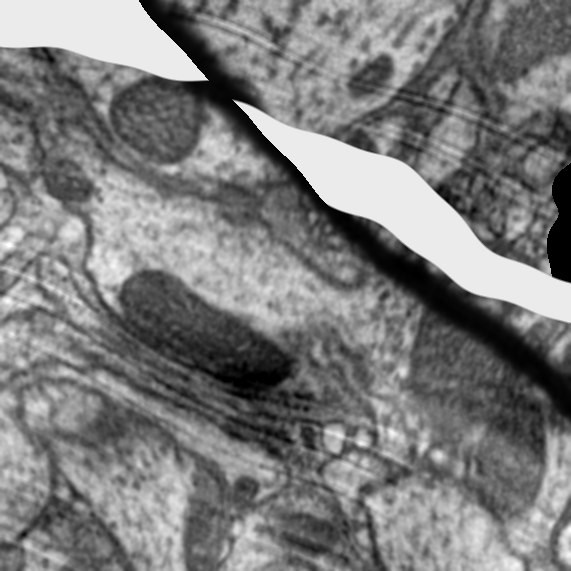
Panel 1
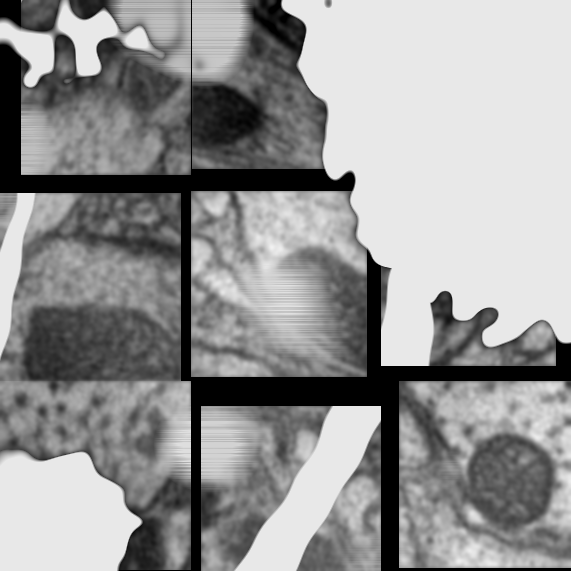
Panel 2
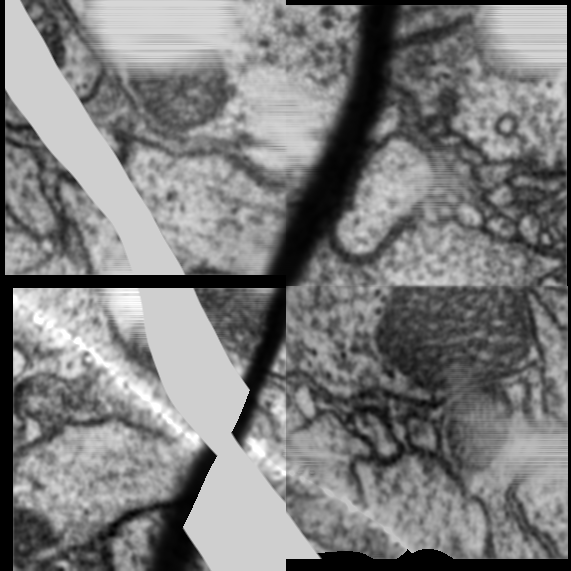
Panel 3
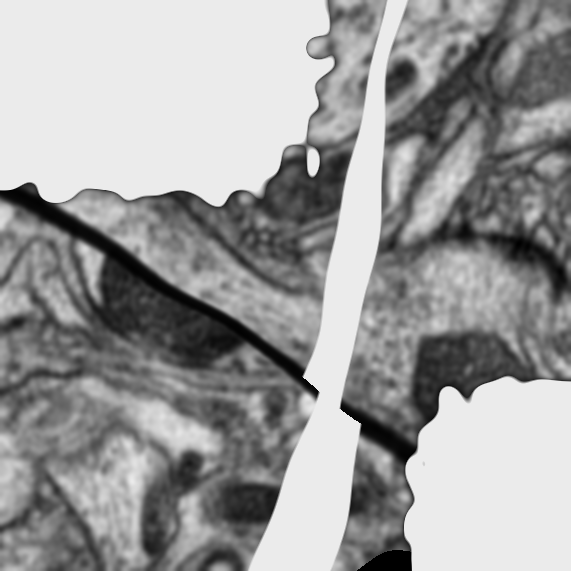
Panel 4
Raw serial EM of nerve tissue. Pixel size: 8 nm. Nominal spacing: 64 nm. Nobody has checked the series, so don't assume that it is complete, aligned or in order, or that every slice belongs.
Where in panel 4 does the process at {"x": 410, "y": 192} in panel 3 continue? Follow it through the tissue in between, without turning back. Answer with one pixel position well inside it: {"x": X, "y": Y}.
{"x": 452, "y": 174}

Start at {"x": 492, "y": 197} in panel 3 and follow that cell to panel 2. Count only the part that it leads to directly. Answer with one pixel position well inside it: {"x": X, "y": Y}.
{"x": 146, "y": 212}

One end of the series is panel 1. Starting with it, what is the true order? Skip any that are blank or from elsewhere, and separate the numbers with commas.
1, 4, 2, 3

